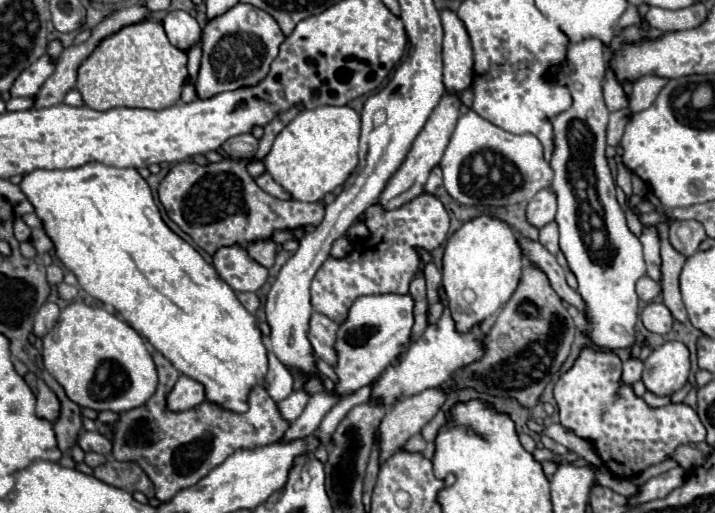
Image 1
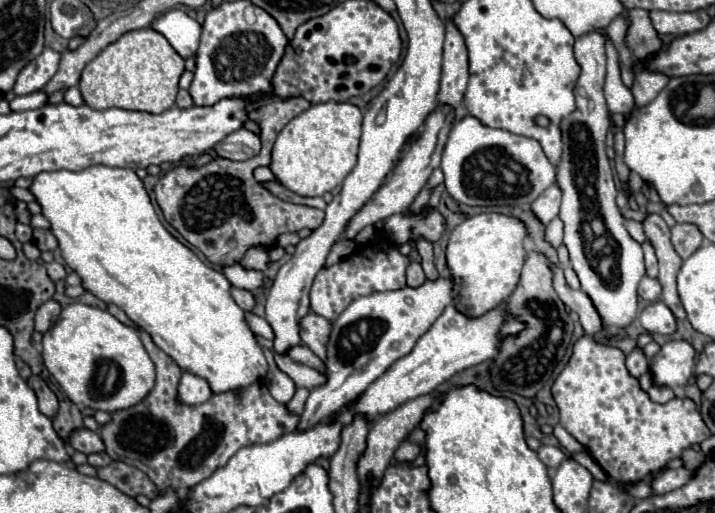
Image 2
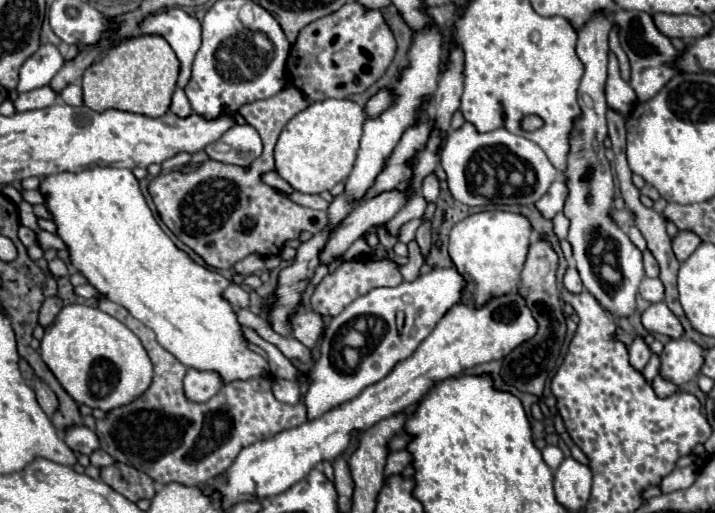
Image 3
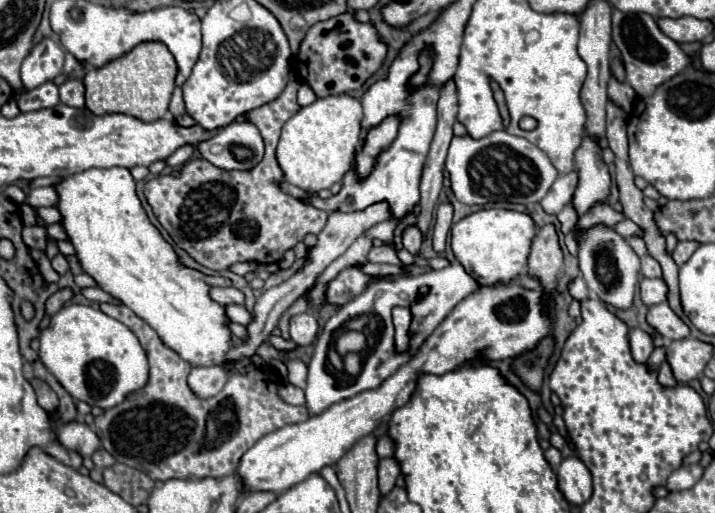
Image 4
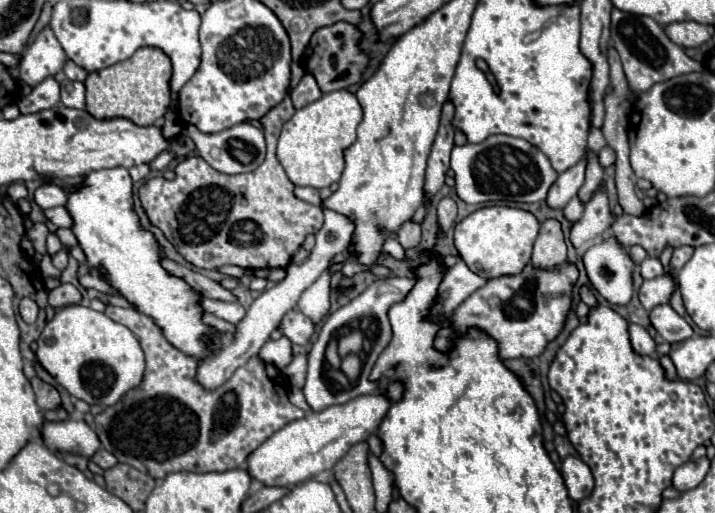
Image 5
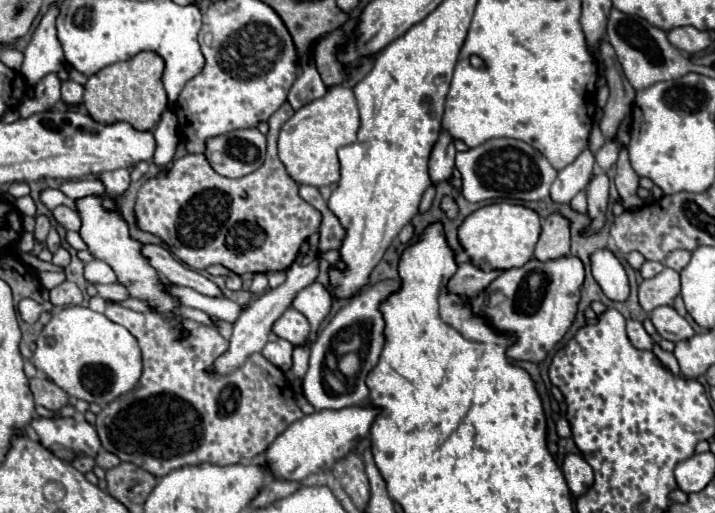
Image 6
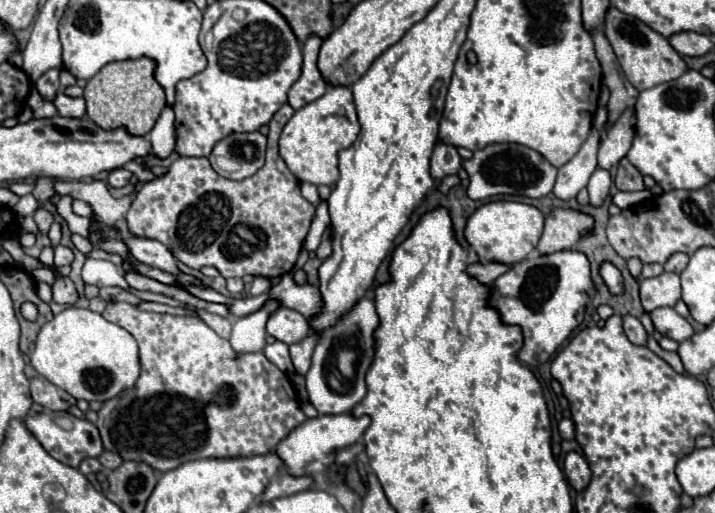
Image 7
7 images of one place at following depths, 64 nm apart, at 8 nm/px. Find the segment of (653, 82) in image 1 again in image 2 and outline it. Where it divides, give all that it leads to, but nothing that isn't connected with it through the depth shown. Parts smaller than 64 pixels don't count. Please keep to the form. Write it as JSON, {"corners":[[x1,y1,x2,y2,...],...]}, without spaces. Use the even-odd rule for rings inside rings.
{"corners":[[642,70,634,74,634,84,632,84,632,94,636,100,636,106,644,106,648,102,652,102,660,88,664,88,664,84,668,84,668,76,664,76,662,72,656,70]]}

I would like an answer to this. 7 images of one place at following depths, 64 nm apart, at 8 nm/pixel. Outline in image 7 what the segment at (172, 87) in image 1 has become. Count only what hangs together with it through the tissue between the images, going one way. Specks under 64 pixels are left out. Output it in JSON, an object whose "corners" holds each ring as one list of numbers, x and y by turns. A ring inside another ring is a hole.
{"corners":[[150,58,106,64,94,78,88,80,84,88,88,118,104,130,116,130,122,126,132,136,146,136,154,128,166,104,164,90,154,80,152,72,154,72,154,60]]}

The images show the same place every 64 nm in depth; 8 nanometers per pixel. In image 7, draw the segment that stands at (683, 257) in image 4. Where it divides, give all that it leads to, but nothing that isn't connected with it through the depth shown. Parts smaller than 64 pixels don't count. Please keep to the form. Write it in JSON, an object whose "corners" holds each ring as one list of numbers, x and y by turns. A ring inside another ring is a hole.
{"corners":[[672,254,672,256,666,260,664,270,666,270,666,272,676,272,676,274,680,274,680,272,686,268,686,264,688,264,688,256,686,256,686,254]]}

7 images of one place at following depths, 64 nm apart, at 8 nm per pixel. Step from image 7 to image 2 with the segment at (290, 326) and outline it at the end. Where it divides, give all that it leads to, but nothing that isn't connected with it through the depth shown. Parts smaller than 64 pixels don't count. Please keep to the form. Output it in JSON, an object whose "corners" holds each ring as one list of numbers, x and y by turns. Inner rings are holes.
{"corners":[[310,312,300,320,300,338,320,360,326,358,328,336,330,336,330,322,326,318]]}

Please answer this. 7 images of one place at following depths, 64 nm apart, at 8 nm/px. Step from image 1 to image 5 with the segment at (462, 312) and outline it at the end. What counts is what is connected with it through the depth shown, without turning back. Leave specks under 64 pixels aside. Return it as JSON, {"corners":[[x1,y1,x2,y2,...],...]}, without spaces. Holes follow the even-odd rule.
{"corners":[[486,206,456,224,454,244,470,270,484,278,496,278,524,270,524,266,530,262,538,230,540,222,532,212,510,206]]}

